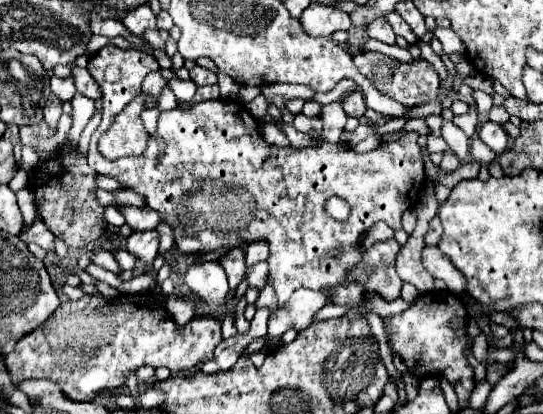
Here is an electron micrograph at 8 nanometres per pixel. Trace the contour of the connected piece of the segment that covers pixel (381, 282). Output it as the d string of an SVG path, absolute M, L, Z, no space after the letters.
M394 238L376 242L366 250L364 260L356 266L356 270L352 270L352 278L360 278L360 282L364 282L364 290L376 290L388 302L400 298L402 282L394 268L398 252L400 244Z

